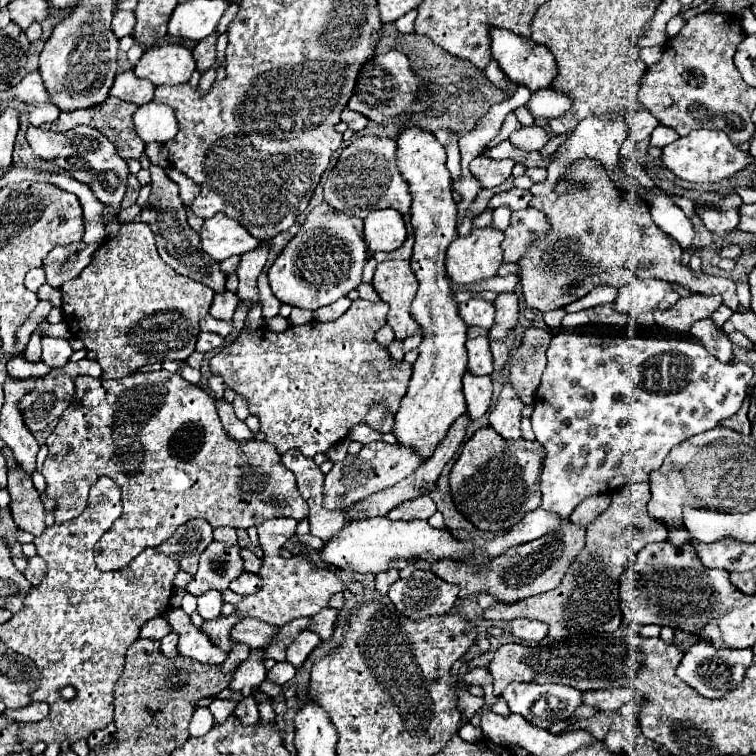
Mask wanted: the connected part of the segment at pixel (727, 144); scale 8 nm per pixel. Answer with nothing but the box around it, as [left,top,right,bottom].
[663,129,753,183]

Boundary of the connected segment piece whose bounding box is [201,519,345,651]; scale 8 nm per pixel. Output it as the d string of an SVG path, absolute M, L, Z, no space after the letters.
M269 519L269 521L259 525L259 545L261 545L264 555L263 567L257 575L263 579L263 587L255 595L243 597L243 601L235 605L237 609L235 609L233 615L229 615L229 617L221 615L221 617L217 617L213 621L205 621L201 625L201 631L213 641L213 645L223 647L225 651L229 651L229 645L233 645L231 629L239 623L239 619L257 617L265 623L281 627L281 625L287 625L293 619L311 617L311 615L319 613L323 607L327 607L329 595L333 597L335 593L345 591L343 579L337 573L333 573L333 569L319 567L309 557L301 557L301 555L295 555L291 559L281 557L279 551L285 545L285 541L295 535L295 527L297 527L295 519Z

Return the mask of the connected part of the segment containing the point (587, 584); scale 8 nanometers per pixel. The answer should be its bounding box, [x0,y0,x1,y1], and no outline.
[485,483,667,639]

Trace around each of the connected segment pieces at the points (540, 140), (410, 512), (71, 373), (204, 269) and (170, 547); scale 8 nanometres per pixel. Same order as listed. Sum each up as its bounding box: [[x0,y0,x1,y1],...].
[[509,125,549,151],[389,495,437,521],[19,359,101,433],[141,165,225,293],[159,519,213,575]]

